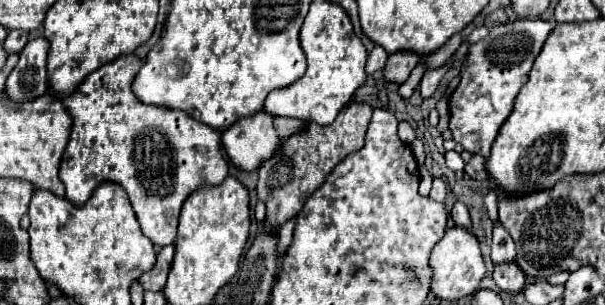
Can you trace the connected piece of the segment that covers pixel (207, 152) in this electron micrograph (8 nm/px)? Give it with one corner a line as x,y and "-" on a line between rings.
134,54
118,56
114,62
100,66
92,72
74,94
62,100
64,108
72,116
72,134
70,142
64,150
60,164
60,180
66,186
66,198
74,206
82,206
94,192
100,182
116,182
120,184
130,204
136,212
136,218
142,226
142,232
156,244
168,246
176,240
178,214
184,200
202,186
218,186
228,176
228,164
222,156
220,134
210,126
190,118
184,112
174,112
160,106
142,104
132,92
132,80
136,72
142,68
142,60

